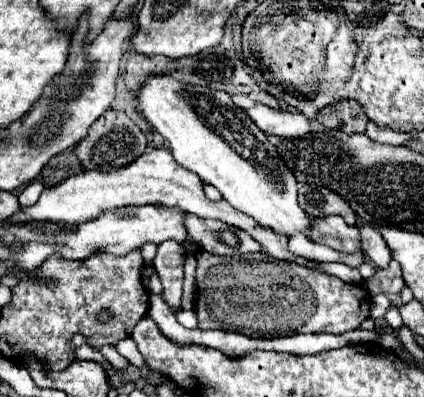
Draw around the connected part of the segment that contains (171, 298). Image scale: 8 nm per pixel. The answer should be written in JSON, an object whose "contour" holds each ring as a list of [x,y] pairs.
{"contour":[[[165,242],[159,244],[157,256],[153,260],[153,268],[163,284],[163,298],[165,302],[177,312],[181,304],[181,284],[183,284],[183,246]]]}

